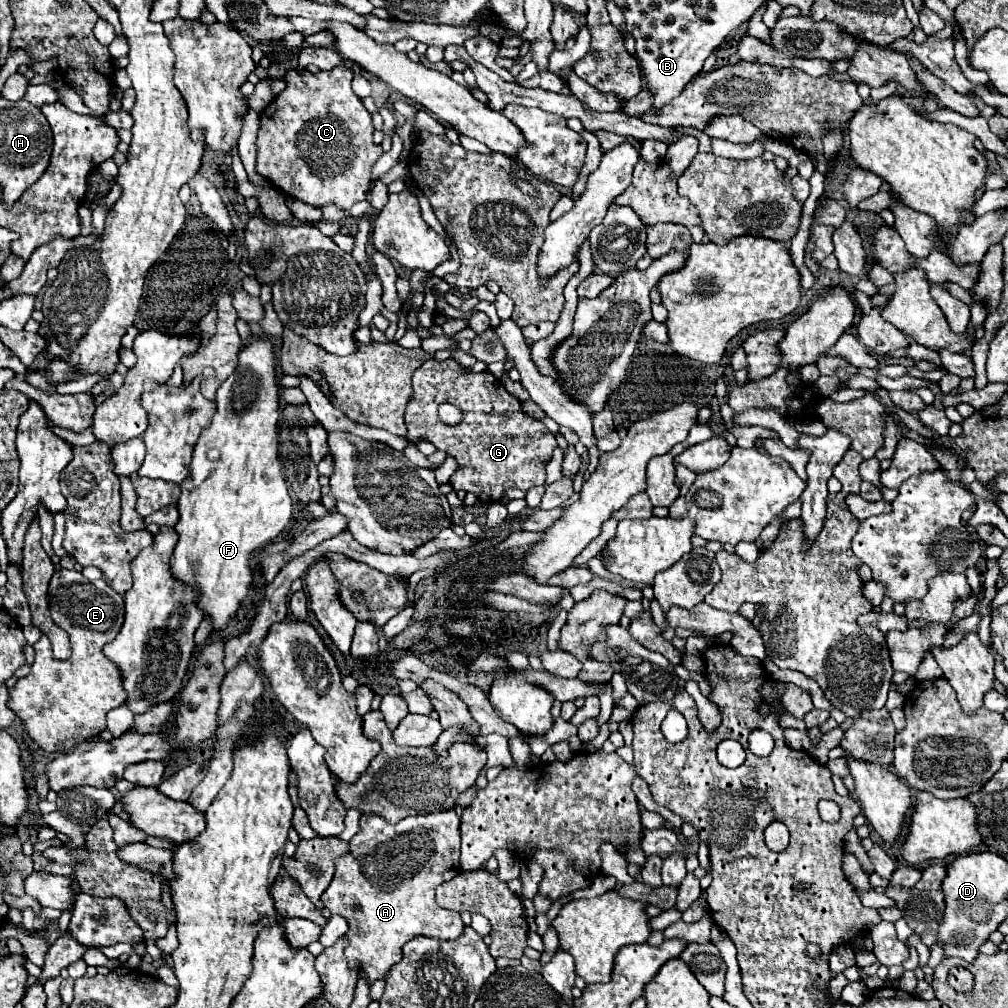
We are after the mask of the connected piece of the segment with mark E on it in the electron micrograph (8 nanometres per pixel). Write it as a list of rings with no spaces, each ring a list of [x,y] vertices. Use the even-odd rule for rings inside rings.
[[[60,569],[60,571],[54,573],[54,577],[52,577],[52,581],[50,581],[50,589],[52,589],[52,593],[50,593],[50,613],[52,613],[54,623],[56,623],[58,627],[62,627],[64,631],[68,631],[70,641],[72,641],[72,657],[70,657],[68,661],[56,661],[56,659],[52,657],[50,643],[46,641],[46,637],[42,637],[42,639],[34,645],[34,651],[36,651],[36,661],[34,661],[34,665],[32,665],[30,673],[28,673],[24,679],[18,679],[18,683],[14,685],[14,689],[10,689],[8,705],[10,705],[10,709],[18,715],[18,719],[22,719],[24,731],[30,735],[30,739],[32,739],[40,749],[44,749],[44,751],[48,751],[48,753],[68,753],[74,745],[78,745],[78,743],[82,743],[82,741],[86,741],[86,739],[92,739],[92,737],[96,737],[100,731],[104,731],[104,729],[106,729],[106,713],[108,713],[110,709],[116,709],[116,707],[120,707],[120,705],[126,703],[126,691],[122,689],[122,673],[118,673],[118,667],[114,665],[114,661],[110,661],[110,659],[102,653],[102,647],[104,647],[106,643],[114,641],[114,639],[116,639],[116,633],[122,629],[122,623],[124,623],[124,599],[122,599],[122,595],[118,595],[116,591],[112,591],[112,589],[106,585],[104,579],[88,581],[82,573],[78,573],[78,571],[66,571],[66,569]]]

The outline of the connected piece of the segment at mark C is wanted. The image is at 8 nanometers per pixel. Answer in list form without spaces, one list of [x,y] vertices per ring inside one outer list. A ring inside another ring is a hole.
[[[336,65],[330,71],[318,71],[316,75],[310,71],[298,73],[292,69],[284,79],[286,89],[260,113],[256,173],[276,189],[280,187],[288,197],[300,199],[312,207],[336,205],[340,209],[350,209],[354,203],[366,199],[366,193],[372,187],[372,165],[382,155],[382,147],[372,143],[372,115],[350,87],[352,71],[344,65]]]

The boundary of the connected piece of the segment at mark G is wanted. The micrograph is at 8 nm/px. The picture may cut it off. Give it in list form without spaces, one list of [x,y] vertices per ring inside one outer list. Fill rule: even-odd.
[[[430,359],[420,369],[416,369],[412,377],[412,385],[414,385],[414,397],[406,409],[408,437],[414,443],[418,443],[416,437],[426,437],[438,451],[444,451],[458,461],[458,471],[450,477],[454,491],[470,491],[480,501],[492,503],[492,501],[500,501],[506,489],[518,487],[526,491],[530,487],[544,485],[544,461],[552,457],[552,451],[556,449],[556,437],[550,433],[542,421],[530,419],[522,411],[522,403],[504,389],[500,379],[496,379],[488,371],[462,373],[462,365],[458,365],[452,359],[446,359],[446,361]],[[440,403],[452,403],[460,407],[464,411],[464,421],[456,427],[444,425],[436,413]]]

